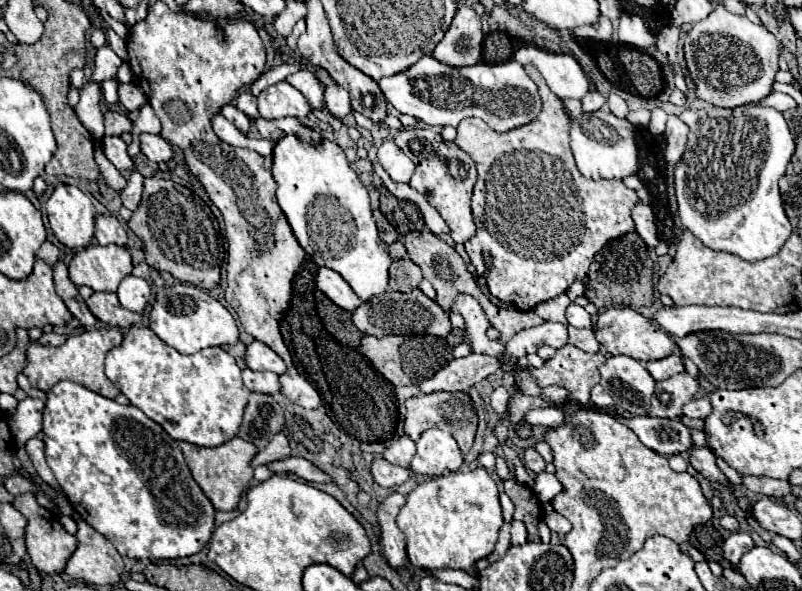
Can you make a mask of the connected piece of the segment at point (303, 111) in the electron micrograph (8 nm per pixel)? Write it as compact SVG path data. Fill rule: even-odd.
M287 81L263 89L257 97L257 107L263 119L283 119L283 117L303 119L311 111L303 93L297 91L293 85L289 85Z

